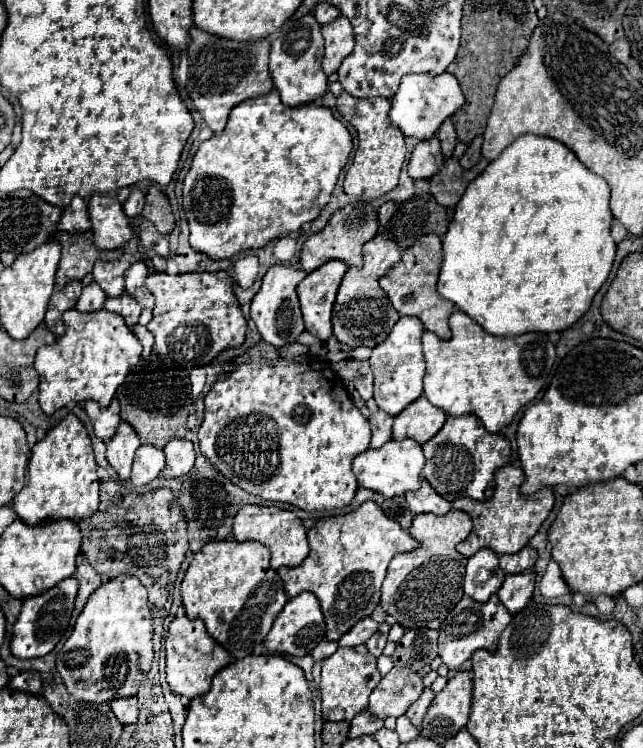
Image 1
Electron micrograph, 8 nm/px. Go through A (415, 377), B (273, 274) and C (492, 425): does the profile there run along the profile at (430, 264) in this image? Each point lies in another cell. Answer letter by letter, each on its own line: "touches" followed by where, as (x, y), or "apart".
A: touches (416, 317)
B: apart
C: touches (448, 326)

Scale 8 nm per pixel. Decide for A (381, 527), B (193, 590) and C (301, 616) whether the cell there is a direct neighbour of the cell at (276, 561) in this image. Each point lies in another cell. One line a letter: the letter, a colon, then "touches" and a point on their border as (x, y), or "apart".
A: touches (305, 556)
B: touches (264, 546)
C: apart

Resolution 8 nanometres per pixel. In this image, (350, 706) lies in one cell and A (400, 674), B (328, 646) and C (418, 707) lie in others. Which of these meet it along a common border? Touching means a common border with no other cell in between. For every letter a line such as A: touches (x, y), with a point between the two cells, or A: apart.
A: touches (371, 692)
B: touches (331, 654)
C: apart

